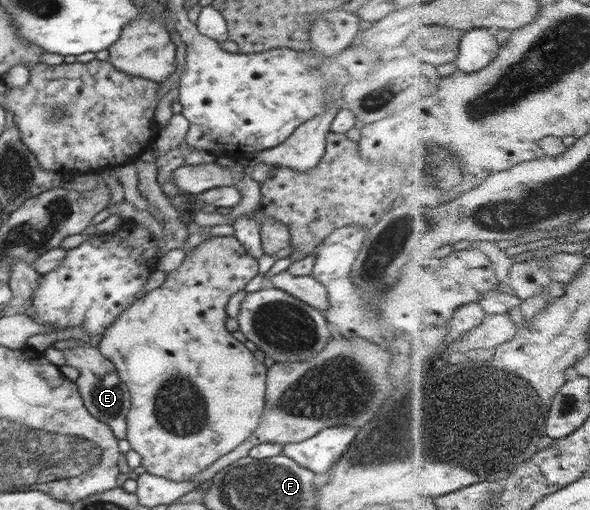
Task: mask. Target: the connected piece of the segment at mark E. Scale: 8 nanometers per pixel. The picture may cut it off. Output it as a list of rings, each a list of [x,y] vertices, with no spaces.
[[[91,342],[91,344],[93,344],[91,347],[90,345],[74,345],[72,349],[64,349],[66,366],[74,367],[79,371],[75,383],[86,409],[96,419],[107,423],[118,440],[124,439],[127,428],[125,417],[131,408],[128,387],[121,381],[116,367],[100,354],[95,342]]]

